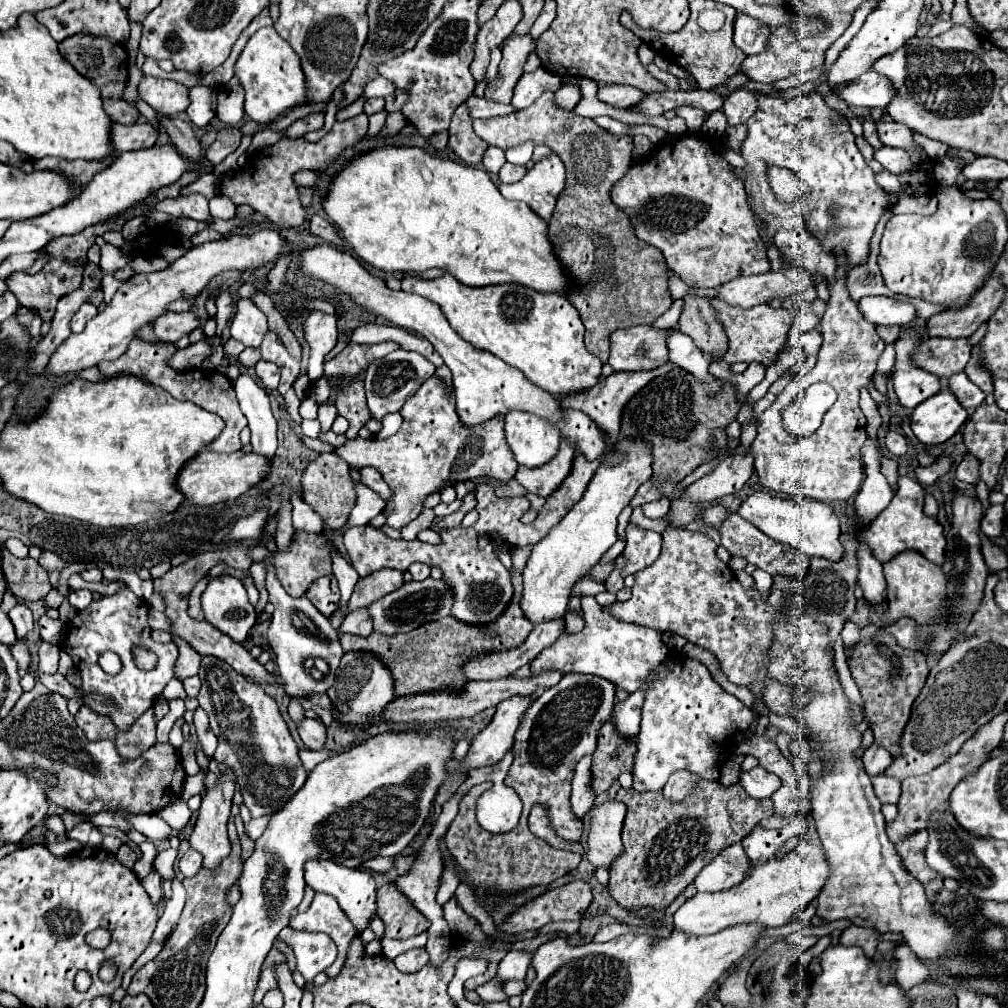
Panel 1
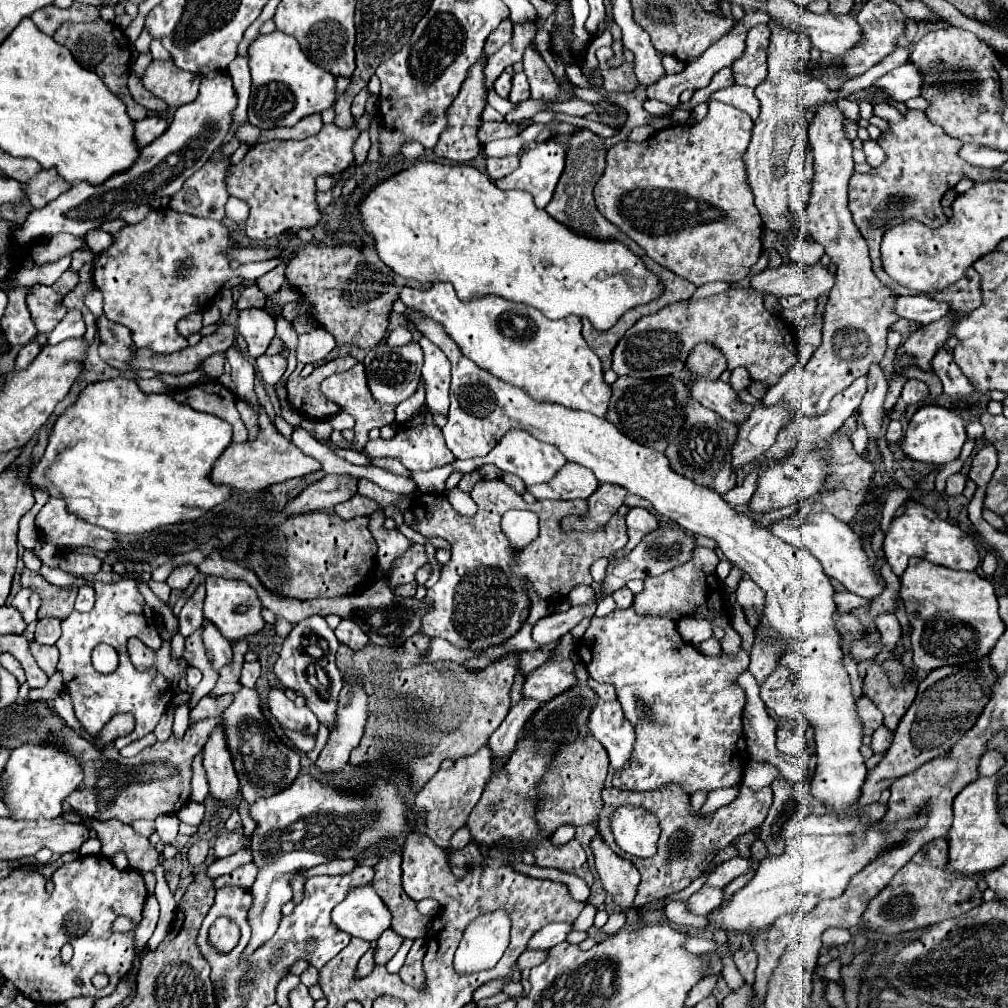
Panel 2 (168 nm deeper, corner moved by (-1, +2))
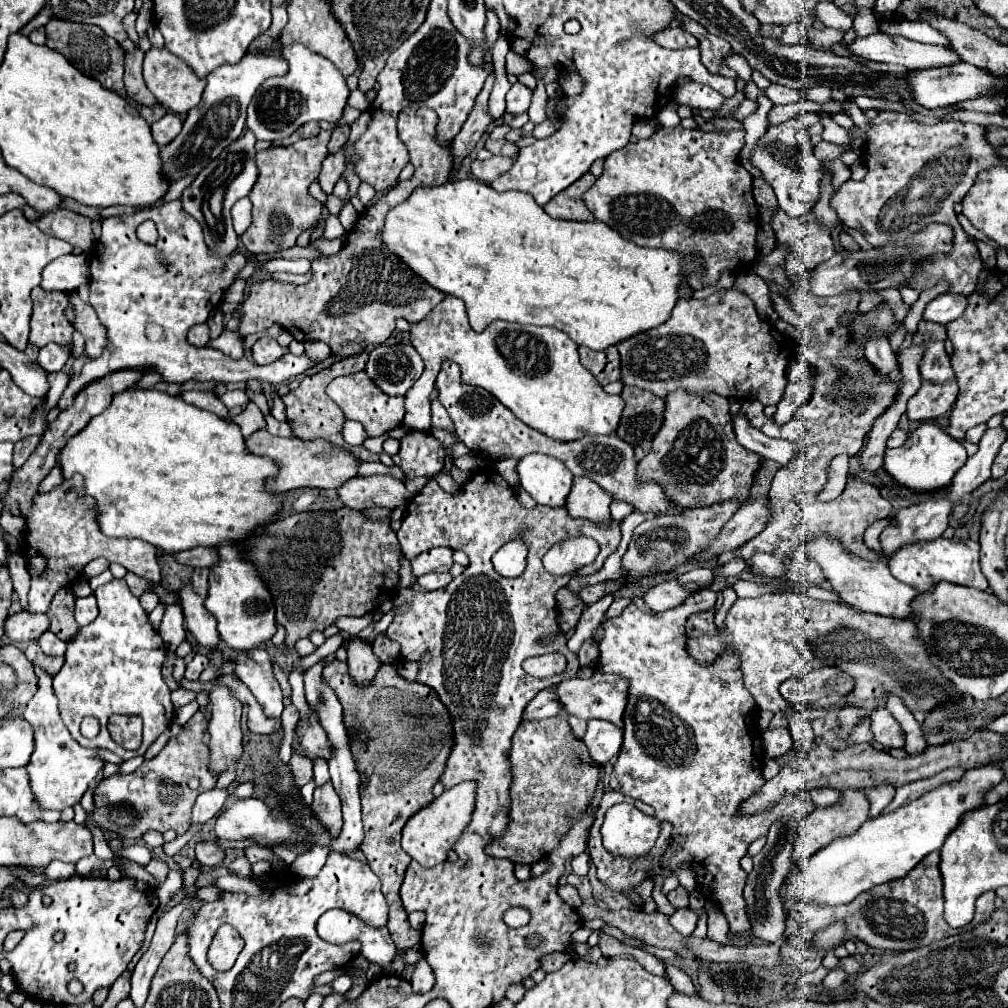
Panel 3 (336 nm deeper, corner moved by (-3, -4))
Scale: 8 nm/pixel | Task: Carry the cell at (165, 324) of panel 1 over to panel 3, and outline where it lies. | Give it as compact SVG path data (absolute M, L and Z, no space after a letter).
M196 324L188 332L188 342L194 346L206 346L210 340L210 330L208 324Z

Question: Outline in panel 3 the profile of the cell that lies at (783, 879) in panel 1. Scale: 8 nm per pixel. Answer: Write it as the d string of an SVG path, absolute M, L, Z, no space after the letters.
M988 764L972 768L956 782L942 784L906 806L866 820L856 834L834 840L826 850L820 850L808 862L798 864L782 886L782 896L802 898L824 906L840 906L852 902L852 898L878 884L904 878L930 852L938 852L948 834L956 830L962 816L984 806L986 792L1002 780L1004 776L1000 776L1000 766Z

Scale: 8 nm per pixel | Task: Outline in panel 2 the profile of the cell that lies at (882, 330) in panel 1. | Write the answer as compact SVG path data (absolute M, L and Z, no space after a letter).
M902 318L890 326L890 330L896 330L896 332L900 332L904 338L906 338L908 334L912 334L916 328L918 328L918 324L914 324L914 322L908 322L908 320L902 320Z

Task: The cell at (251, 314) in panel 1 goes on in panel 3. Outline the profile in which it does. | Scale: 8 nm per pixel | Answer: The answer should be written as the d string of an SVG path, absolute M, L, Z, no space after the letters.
M268 338L256 342L252 348L252 356L254 356L256 364L272 364L278 358L282 358L284 354L288 354L288 348L282 348L278 342L268 340Z

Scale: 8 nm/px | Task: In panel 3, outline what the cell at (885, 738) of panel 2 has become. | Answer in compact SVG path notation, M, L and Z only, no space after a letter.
M878 708L870 714L872 720L872 734L874 740L884 748L884 750L892 750L892 748L904 748L904 732L900 728L900 724L894 720L894 716L886 710L886 708Z

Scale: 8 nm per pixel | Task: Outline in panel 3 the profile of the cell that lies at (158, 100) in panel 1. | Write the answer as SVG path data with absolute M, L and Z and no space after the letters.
M150 46L150 50L146 52L144 82L162 106L166 106L170 112L176 112L182 116L200 102L204 86L206 86L206 78L198 78L194 74L194 70L190 66L186 66L184 60L180 60L178 56L174 56L166 48L156 48L156 46Z

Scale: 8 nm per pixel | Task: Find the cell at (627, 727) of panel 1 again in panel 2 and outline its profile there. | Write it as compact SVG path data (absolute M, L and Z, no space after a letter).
M618 700L598 702L590 714L588 730L602 742L608 752L610 766L614 770L624 768L626 760L630 760L634 750L636 732L630 720L626 720L622 712L622 704Z

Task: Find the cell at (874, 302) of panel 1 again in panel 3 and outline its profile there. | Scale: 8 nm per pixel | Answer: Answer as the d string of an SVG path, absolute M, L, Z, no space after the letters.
M942 294L940 298L932 300L926 310L924 310L924 318L938 322L938 324L948 324L952 320L956 320L958 316L962 316L964 308L968 306L968 296L964 294Z

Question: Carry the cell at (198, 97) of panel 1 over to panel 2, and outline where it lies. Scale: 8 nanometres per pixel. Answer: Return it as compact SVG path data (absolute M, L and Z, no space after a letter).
M228 72L204 76L198 98L176 110L168 130L152 144L144 146L138 160L128 170L110 176L102 184L78 182L44 208L34 208L26 222L16 228L16 238L22 238L24 246L30 246L40 238L48 240L60 232L84 238L88 232L98 230L104 222L118 218L124 210L172 196L196 170L208 162L210 154L222 146L232 126L230 112L234 110L234 104L234 88Z

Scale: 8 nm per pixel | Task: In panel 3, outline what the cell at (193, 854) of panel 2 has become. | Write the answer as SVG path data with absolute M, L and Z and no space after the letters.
M204 840L204 842L198 842L196 844L196 860L202 866L214 868L214 866L222 864L224 858L226 858L226 852L218 846L216 840Z

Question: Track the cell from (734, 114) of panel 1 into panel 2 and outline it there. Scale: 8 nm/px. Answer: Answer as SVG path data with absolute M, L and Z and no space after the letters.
M714 100L710 102L708 116L698 124L670 126L654 132L644 142L618 142L610 148L608 168L594 188L598 210L628 238L640 244L652 260L696 286L746 278L762 256L760 232L764 228L760 212L754 206L754 196L746 184L746 166L740 158L750 144L752 126L754 122L746 112Z

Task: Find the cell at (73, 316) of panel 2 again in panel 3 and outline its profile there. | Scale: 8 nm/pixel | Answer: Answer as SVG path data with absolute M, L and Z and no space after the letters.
M46 344L44 348L40 348L38 364L40 364L46 372L58 372L58 370L66 364L68 356L70 356L70 348L68 348L68 346Z

